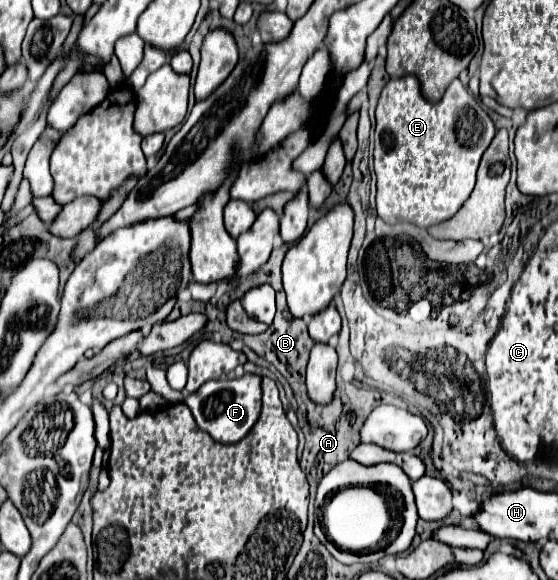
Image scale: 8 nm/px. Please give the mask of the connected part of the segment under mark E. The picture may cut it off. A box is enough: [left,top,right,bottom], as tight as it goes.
[374,76,496,228]

